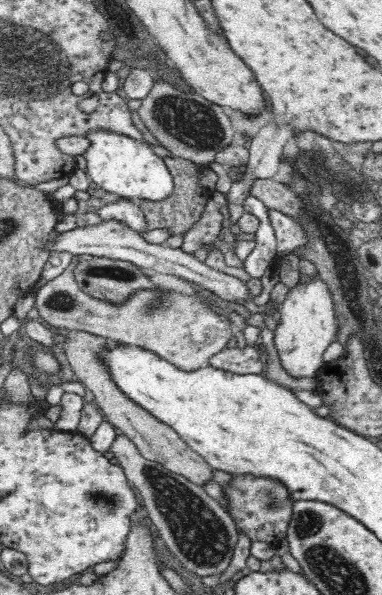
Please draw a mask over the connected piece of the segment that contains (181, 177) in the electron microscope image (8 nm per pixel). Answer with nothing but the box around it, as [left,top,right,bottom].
[138,156,204,235]

